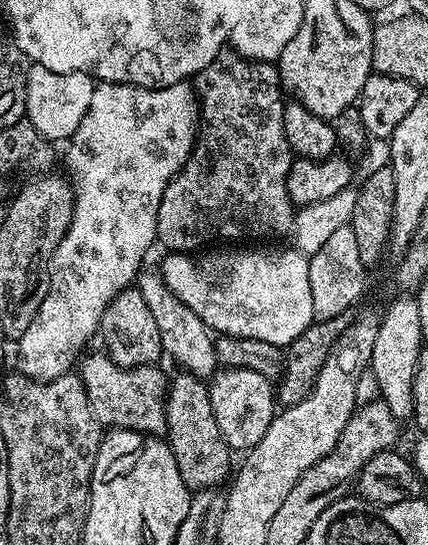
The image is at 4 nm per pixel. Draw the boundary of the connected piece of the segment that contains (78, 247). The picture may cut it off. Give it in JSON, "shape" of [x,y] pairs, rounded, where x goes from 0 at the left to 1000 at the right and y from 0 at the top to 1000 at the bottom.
{"shape":[[[241,150],[224,154],[220,172],[210,180],[210,194],[201,209],[192,215],[192,224],[182,224],[182,239],[157,259],[159,281],[147,281],[145,301],[154,310],[154,321],[168,339],[173,356],[173,385],[168,387],[168,406],[136,451],[126,459],[121,475],[107,494],[107,534],[103,552],[93,558],[89,576],[79,576],[79,591],[61,598],[61,613],[42,620],[47,631],[47,672],[44,681],[75,697],[112,699],[138,690],[166,684],[173,666],[180,662],[187,637],[203,628],[213,617],[222,618],[234,607],[234,585],[248,561],[259,554],[287,528],[301,527],[325,508],[332,497],[327,481],[336,468],[353,459],[355,448],[367,446],[364,417],[369,415],[369,378],[379,371],[379,356],[388,341],[421,316],[421,308],[435,297],[435,290],[449,279],[449,266],[458,261],[458,239],[467,217],[467,194],[458,182],[458,171],[446,152],[400,154],[386,161],[325,161],[311,154],[248,154]]]}

